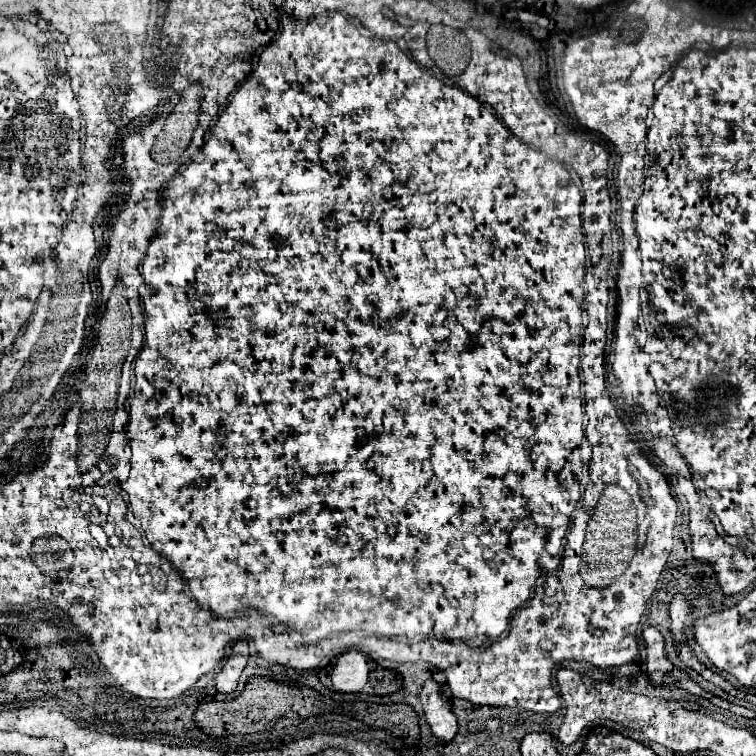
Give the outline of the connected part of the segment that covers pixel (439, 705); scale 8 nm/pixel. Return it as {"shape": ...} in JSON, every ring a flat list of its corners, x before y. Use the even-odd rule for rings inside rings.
{"shape":[[427,679,419,693,419,699,421,699,425,719,433,731,433,735,437,739,451,741,457,735,457,719,451,711,449,699,441,693,439,683,435,683,433,679]]}

